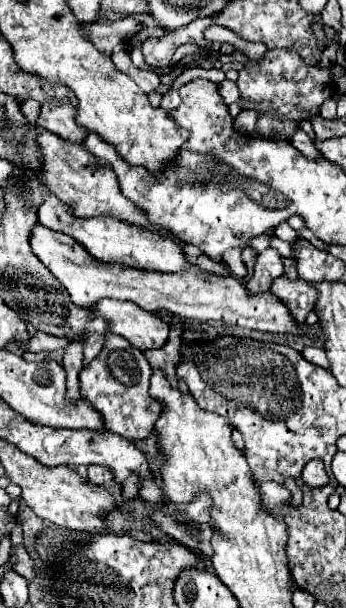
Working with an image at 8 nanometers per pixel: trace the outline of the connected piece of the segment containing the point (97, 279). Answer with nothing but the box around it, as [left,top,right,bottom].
[30,224,306,336]

